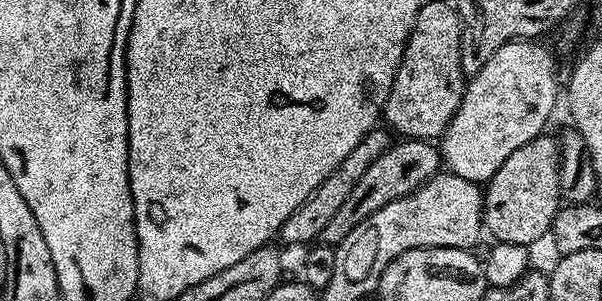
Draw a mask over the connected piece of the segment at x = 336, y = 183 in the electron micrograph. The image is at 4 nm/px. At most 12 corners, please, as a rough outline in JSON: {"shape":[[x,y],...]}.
{"shape":[[376,129],[289,213],[278,238],[311,245],[389,146]]}

